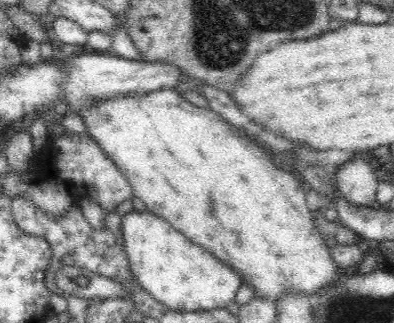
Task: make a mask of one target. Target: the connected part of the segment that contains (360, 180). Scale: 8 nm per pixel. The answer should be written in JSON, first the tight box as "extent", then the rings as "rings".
{"extent":[333,157,378,206],"rings":[[[367,157],[353,158],[334,170],[333,183],[352,206],[372,206],[378,192],[378,178]]]}

